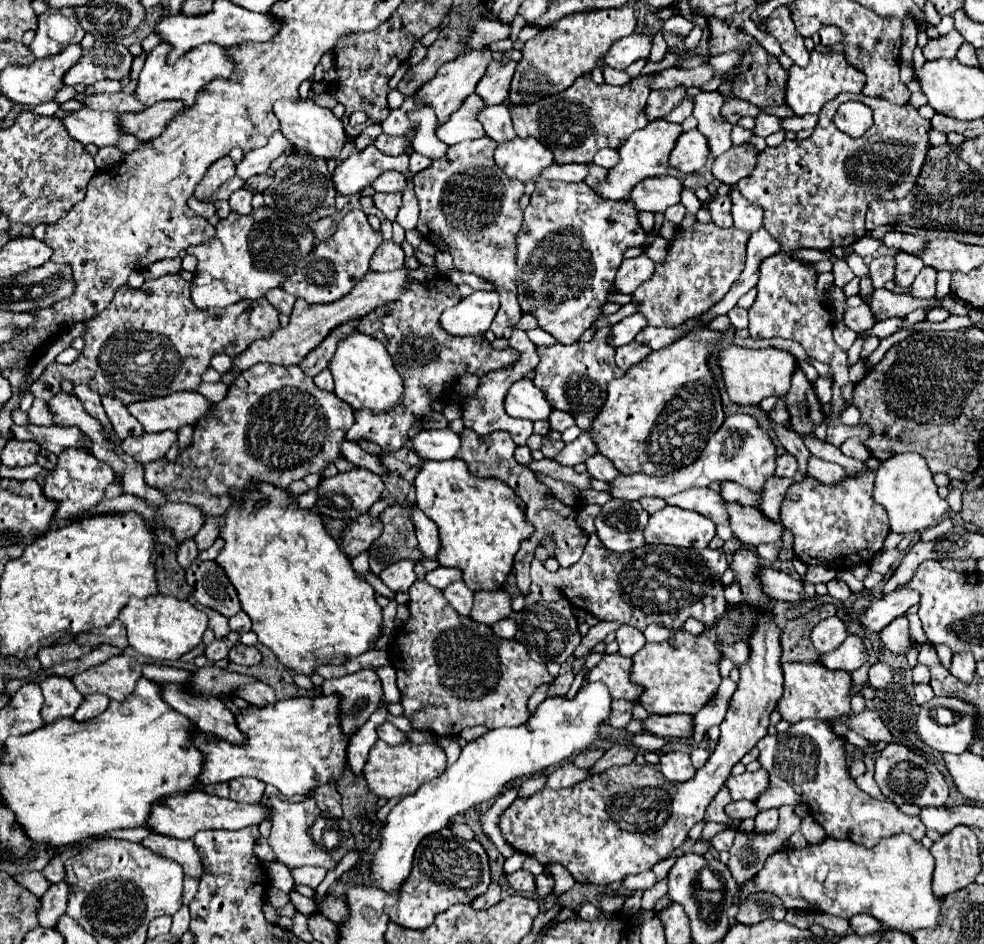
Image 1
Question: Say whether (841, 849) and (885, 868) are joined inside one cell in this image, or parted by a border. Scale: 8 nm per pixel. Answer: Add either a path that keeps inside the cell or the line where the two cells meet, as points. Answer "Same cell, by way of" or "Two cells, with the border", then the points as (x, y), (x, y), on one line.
Same cell, by way of (865, 856)

